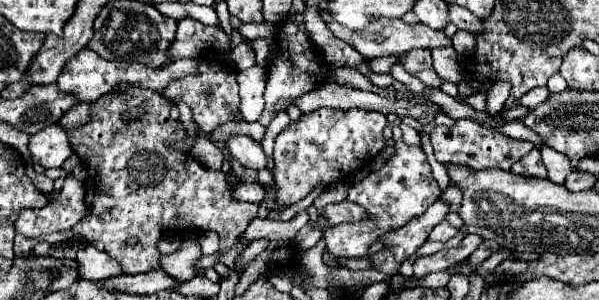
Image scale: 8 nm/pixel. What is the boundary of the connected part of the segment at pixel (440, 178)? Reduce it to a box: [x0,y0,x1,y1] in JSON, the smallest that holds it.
[427,160,449,191]

